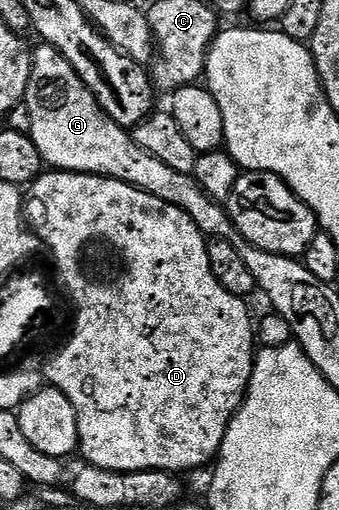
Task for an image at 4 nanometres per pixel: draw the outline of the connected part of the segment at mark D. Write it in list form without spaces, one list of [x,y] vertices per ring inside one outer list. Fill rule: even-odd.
[[[65,171],[58,172],[56,175],[45,175],[45,185],[34,181],[32,185],[28,186],[27,191],[32,193],[33,197],[37,197],[37,193],[45,193],[45,197],[49,197],[49,201],[45,201],[45,197],[41,197],[41,205],[37,205],[37,209],[41,209],[41,213],[45,213],[45,209],[49,209],[49,217],[57,217],[57,221],[61,221],[61,225],[65,225],[65,229],[61,229],[61,225],[53,225],[53,233],[65,233],[65,237],[53,237],[52,244],[53,248],[57,250],[57,256],[63,257],[66,263],[71,263],[75,259],[80,242],[85,242],[95,235],[104,235],[112,238],[112,241],[115,242],[120,260],[123,262],[123,272],[114,281],[104,283],[82,279],[76,265],[70,264],[70,276],[63,282],[64,288],[71,289],[71,301],[81,301],[81,309],[85,309],[85,313],[93,313],[93,317],[97,317],[97,329],[81,329],[81,333],[77,333],[77,341],[73,341],[73,345],[69,345],[69,349],[64,349],[61,353],[54,353],[48,358],[49,362],[45,365],[45,373],[43,372],[44,380],[52,388],[67,395],[71,407],[75,407],[80,456],[85,456],[84,460],[88,464],[112,473],[138,473],[139,471],[160,469],[162,473],[182,475],[181,473],[187,472],[188,469],[203,468],[209,460],[210,464],[220,454],[221,444],[227,435],[229,424],[233,421],[233,414],[241,408],[241,402],[245,400],[245,395],[249,392],[249,380],[253,374],[255,317],[249,314],[249,309],[245,306],[246,298],[227,292],[219,283],[219,279],[215,279],[209,262],[207,238],[204,233],[199,231],[197,224],[179,207],[175,207],[147,191],[137,189],[125,181],[117,181],[113,177],[103,177],[95,173],[85,173],[85,181],[81,181],[81,185],[77,185],[77,189],[69,189],[69,181],[65,181]]]

